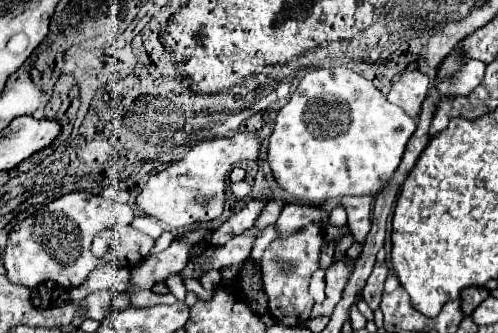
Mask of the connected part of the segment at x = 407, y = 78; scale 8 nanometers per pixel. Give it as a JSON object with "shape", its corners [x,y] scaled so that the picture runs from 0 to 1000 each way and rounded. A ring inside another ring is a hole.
{"shape":[[[817,207],[789,243],[777,297],[801,315],[821,351],[841,351],[845,309],[857,291],[861,225],[845,207]]]}

